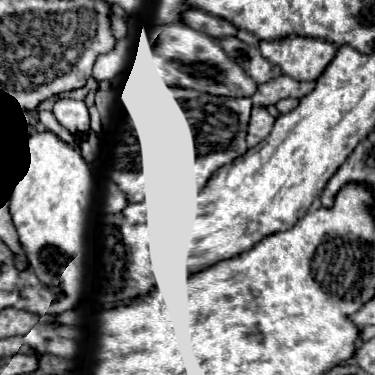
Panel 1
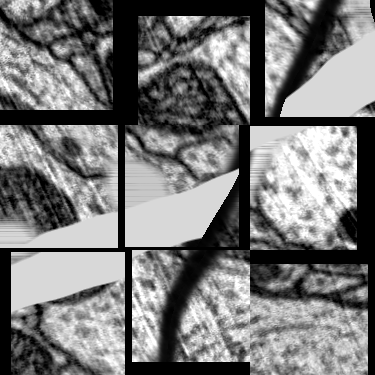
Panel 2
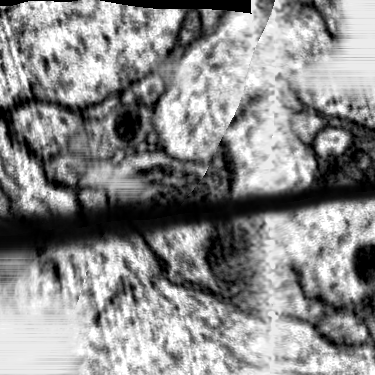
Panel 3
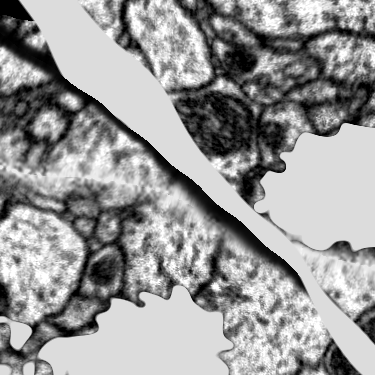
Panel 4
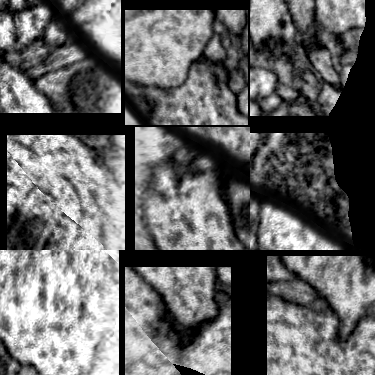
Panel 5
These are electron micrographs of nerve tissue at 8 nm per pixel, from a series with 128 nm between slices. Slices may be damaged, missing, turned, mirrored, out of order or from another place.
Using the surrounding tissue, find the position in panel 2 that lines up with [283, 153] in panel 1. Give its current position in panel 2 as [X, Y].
[73, 101]

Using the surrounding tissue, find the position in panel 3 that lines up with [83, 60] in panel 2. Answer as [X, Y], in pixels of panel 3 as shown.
[99, 196]

